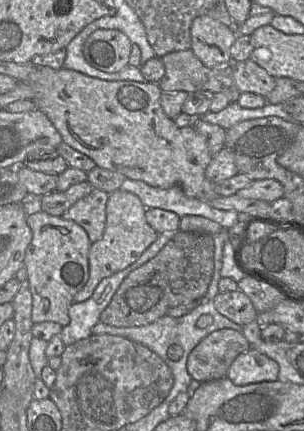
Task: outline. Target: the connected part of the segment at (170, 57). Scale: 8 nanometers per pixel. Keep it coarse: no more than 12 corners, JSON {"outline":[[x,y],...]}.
{"outline":[[191,49],[161,57],[162,91],[210,91],[238,102],[233,63],[208,68]]}

